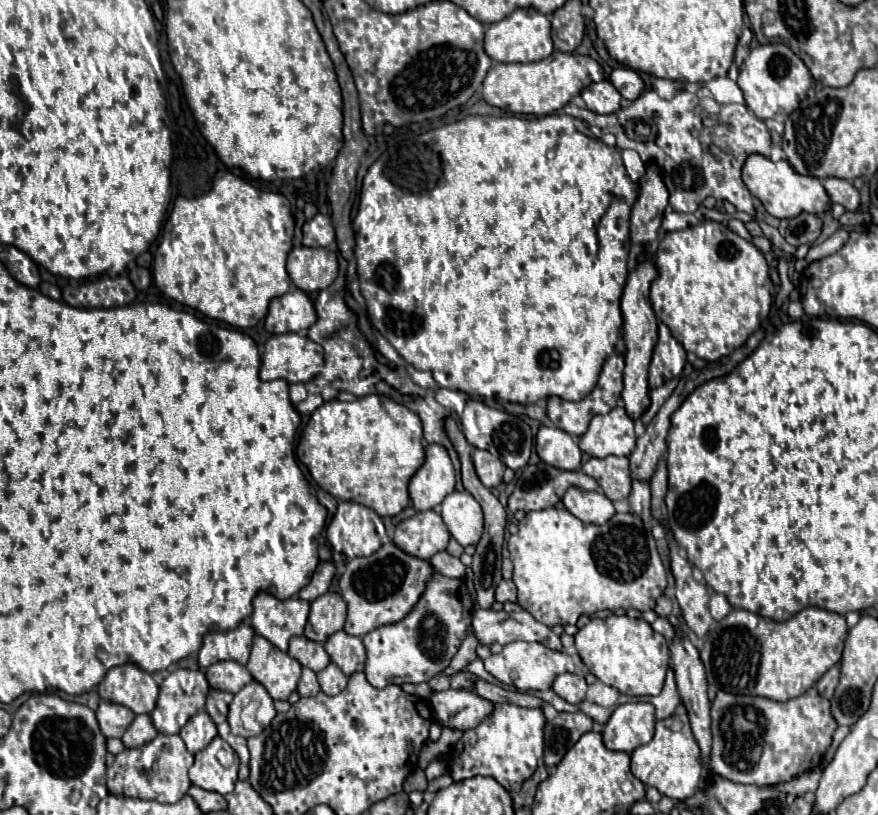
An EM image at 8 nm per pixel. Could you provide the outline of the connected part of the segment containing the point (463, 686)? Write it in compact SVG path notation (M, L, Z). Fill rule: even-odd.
M458 672L452 680L452 686L454 688L460 688L460 690L472 690L474 688L474 680L476 676L470 674L470 672Z

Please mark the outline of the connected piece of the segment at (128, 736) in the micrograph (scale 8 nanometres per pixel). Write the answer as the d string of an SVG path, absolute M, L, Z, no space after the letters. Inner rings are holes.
M138 714L134 718L134 722L128 726L128 730L124 732L122 742L124 742L126 748L140 748L140 746L148 744L150 740L154 740L156 734L158 732L156 732L150 716L148 714Z

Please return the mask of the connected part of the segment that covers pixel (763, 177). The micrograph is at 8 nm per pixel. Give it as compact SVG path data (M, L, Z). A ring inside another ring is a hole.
M752 154L744 162L742 180L744 180L746 188L750 190L750 194L762 202L766 212L776 218L792 218L792 216L798 216L800 212L822 214L830 208L830 198L828 198L824 186L820 184L820 180L816 180L814 176L800 176L792 168L792 164L788 164L788 160L772 162L766 156Z

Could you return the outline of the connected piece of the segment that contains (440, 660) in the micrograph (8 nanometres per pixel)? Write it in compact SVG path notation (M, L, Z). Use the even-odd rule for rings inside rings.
M432 570L418 602L452 602L452 612L410 612L396 624L380 626L368 632L362 638L368 654L364 674L374 688L430 680L450 664L462 640L472 632L474 600L464 578L448 578L438 570Z

